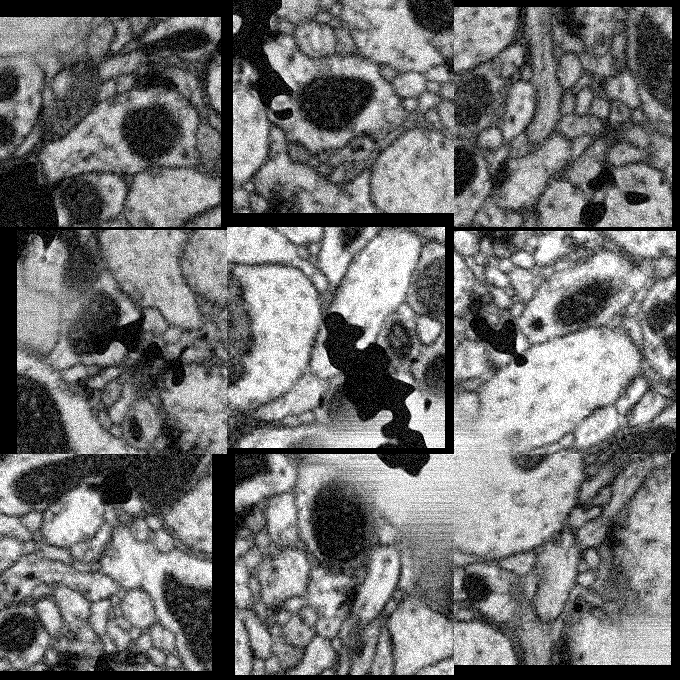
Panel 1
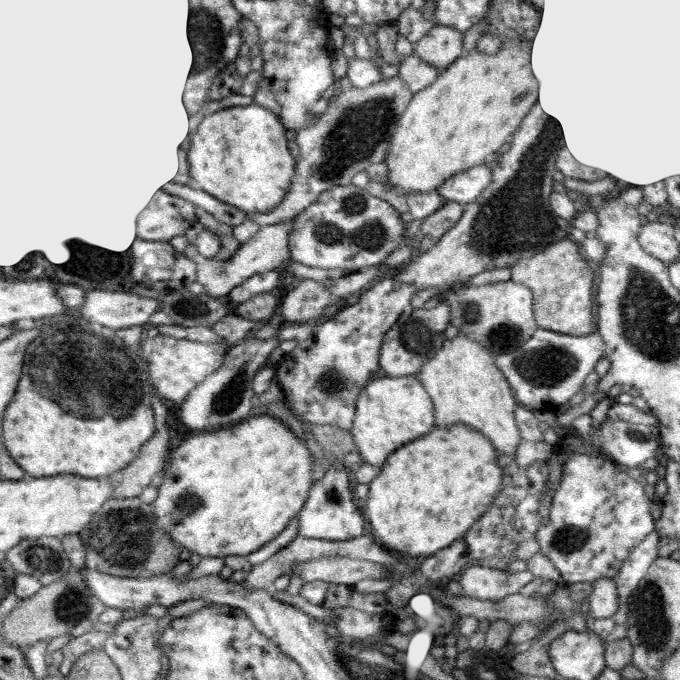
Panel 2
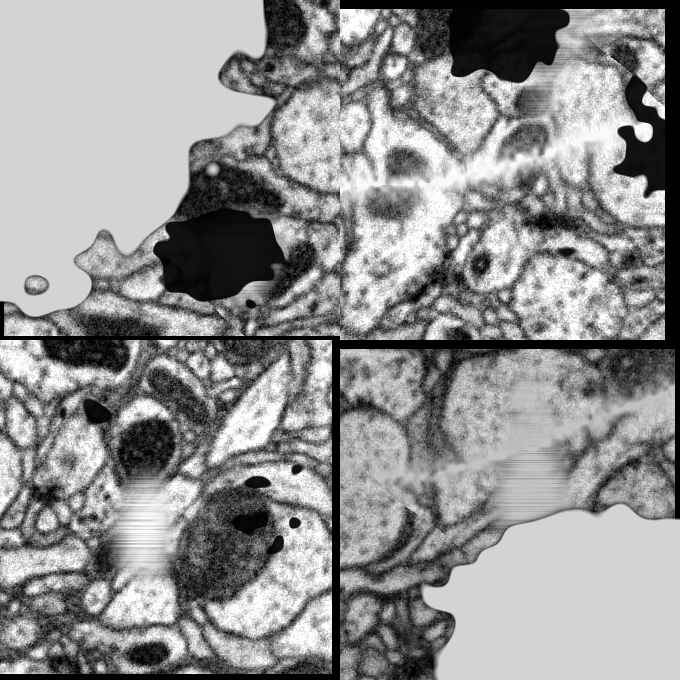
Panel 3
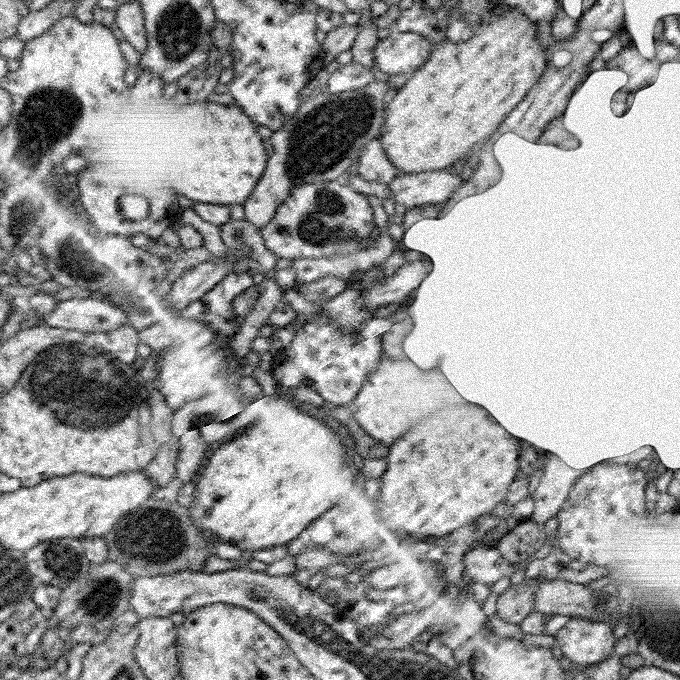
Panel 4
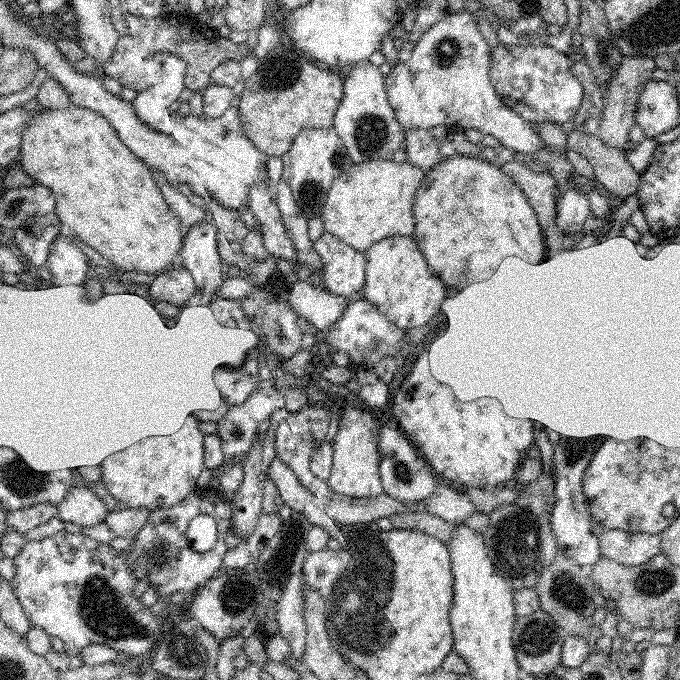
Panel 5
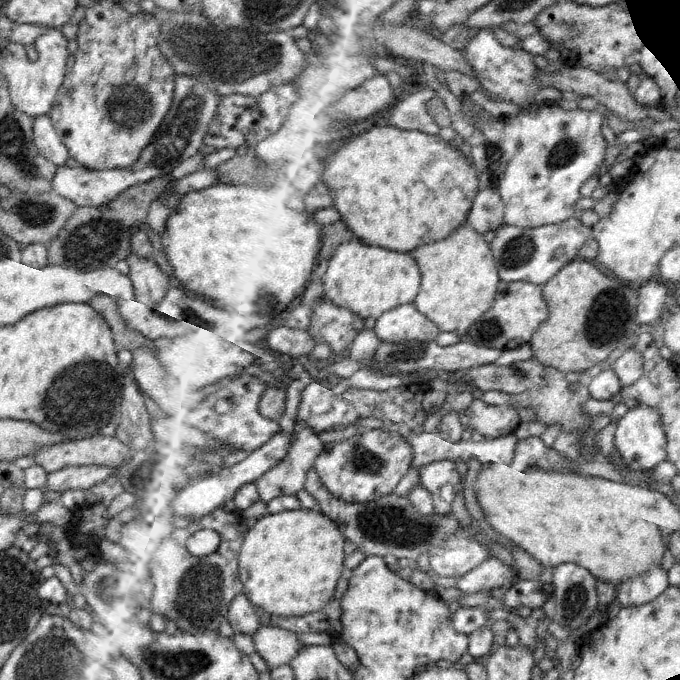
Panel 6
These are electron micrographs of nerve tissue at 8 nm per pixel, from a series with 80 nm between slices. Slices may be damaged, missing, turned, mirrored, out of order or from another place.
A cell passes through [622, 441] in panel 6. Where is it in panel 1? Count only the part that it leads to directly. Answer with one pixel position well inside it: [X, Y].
[76, 516]

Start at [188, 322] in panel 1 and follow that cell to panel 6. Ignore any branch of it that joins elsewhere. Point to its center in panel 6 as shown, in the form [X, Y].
[459, 274]

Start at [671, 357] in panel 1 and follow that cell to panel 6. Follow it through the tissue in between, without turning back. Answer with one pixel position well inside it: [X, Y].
[363, 468]

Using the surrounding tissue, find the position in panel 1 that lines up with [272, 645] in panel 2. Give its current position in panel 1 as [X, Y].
[641, 574]

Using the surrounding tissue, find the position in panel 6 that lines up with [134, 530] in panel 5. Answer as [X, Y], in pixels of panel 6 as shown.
[231, 605]

